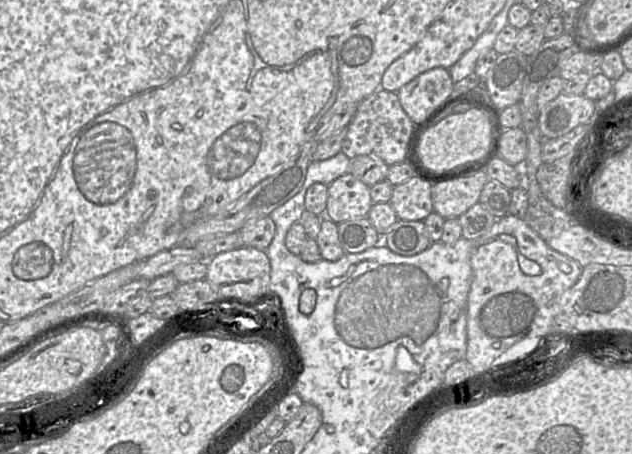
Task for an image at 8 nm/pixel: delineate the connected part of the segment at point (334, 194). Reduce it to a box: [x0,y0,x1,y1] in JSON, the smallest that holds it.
[325,173,372,224]

